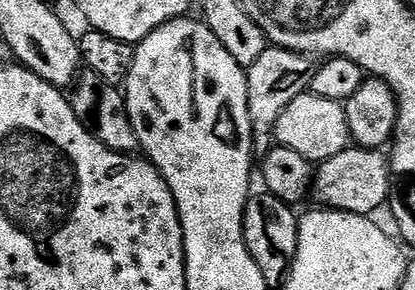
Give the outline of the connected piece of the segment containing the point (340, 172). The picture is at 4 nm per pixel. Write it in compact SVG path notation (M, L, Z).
M349 147L315 166L311 192L323 208L366 217L387 206L388 192L394 187L392 177L389 158L381 150Z

